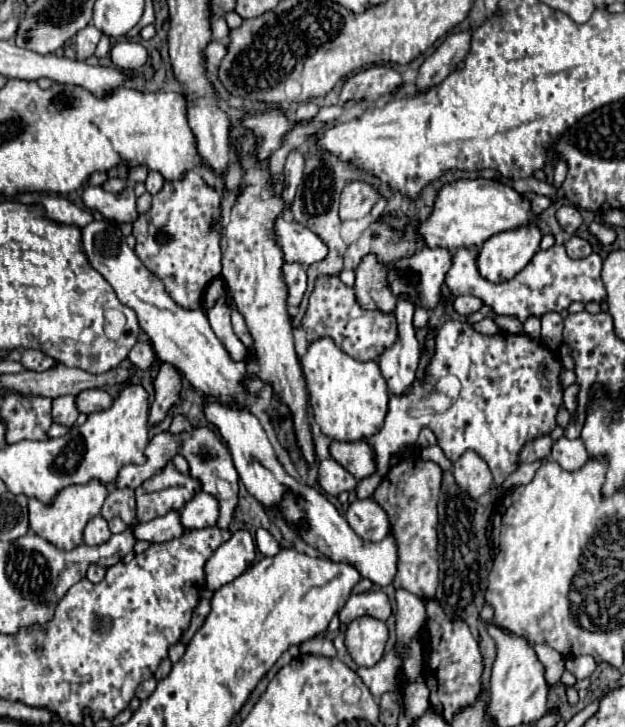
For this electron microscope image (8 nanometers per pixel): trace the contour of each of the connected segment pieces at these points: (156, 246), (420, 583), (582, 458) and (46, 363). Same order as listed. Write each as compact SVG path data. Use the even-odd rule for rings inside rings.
M201 168L191 170L181 182L165 182L159 194L153 196L151 210L139 220L133 222L133 236L137 238L135 254L151 270L163 284L165 292L183 308L201 310L203 294L209 282L221 276L221 238L223 238L223 222L221 222L221 192L205 182L201 176Z
M419 454L403 458L381 480L373 498L389 514L391 532L399 546L399 570L393 582L395 588L405 588L411 594L431 600L437 588L437 500L441 490L441 468L435 462L423 462Z
M559 438L555 440L553 444L553 452L551 452L551 458L567 472L575 472L579 470L587 460L589 460L589 454L585 450L585 444L577 438L577 440L569 440L569 438Z
M25 350L23 352L23 358L21 358L21 364L27 368L27 370L47 370L49 366L53 366L53 358L49 358L47 354L43 354L41 350Z

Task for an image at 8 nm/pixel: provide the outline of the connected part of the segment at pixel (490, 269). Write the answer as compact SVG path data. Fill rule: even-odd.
M537 224L521 226L509 232L499 232L483 242L477 254L479 274L493 282L505 282L515 278L539 250L541 232Z

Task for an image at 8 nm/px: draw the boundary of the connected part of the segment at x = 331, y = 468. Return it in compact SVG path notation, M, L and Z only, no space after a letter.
M329 458L329 460L323 460L319 464L319 484L327 494L339 496L345 490L347 492L355 490L357 478L353 474L349 474L339 462Z

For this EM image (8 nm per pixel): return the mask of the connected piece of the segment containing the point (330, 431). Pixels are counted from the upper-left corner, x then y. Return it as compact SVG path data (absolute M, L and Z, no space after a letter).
M319 338L309 344L301 366L309 388L313 418L325 436L339 442L355 442L381 430L387 414L389 390L377 362L359 362L339 350L331 338Z

